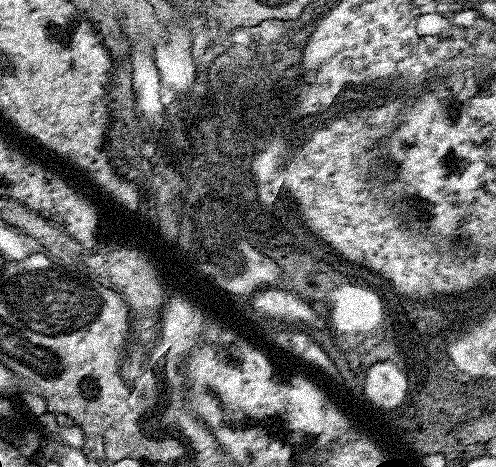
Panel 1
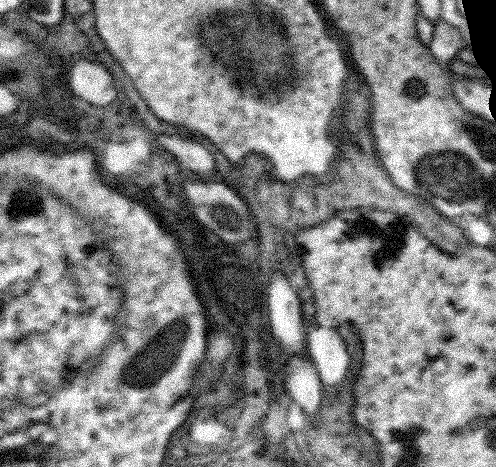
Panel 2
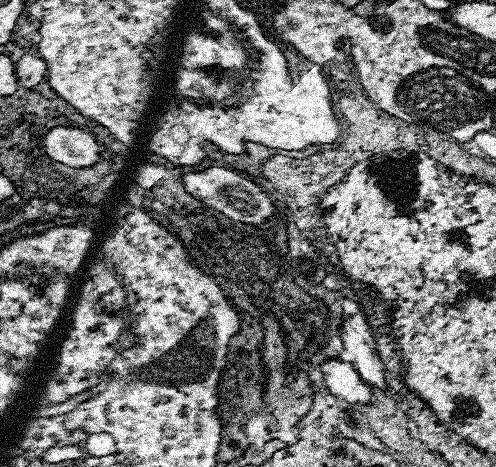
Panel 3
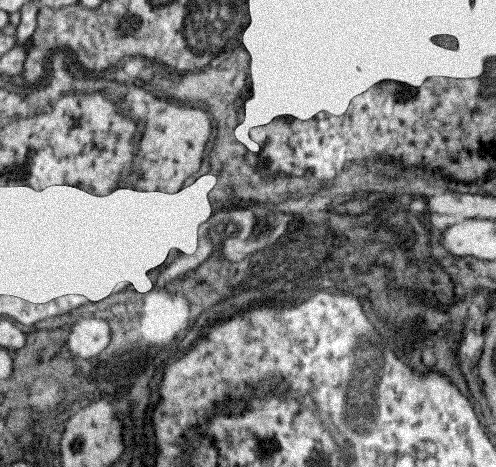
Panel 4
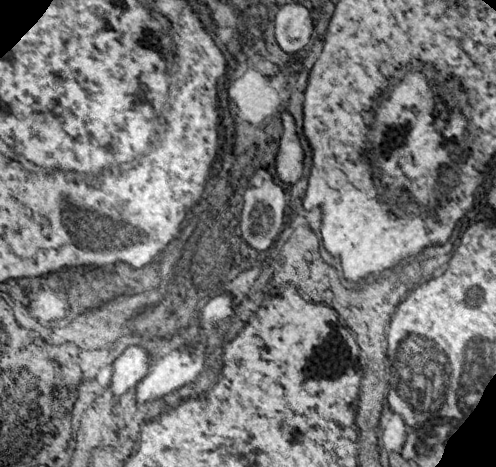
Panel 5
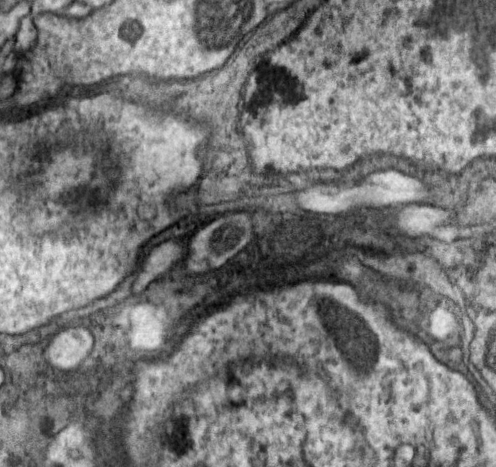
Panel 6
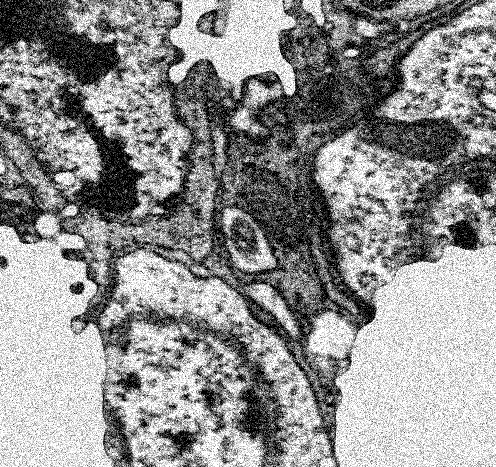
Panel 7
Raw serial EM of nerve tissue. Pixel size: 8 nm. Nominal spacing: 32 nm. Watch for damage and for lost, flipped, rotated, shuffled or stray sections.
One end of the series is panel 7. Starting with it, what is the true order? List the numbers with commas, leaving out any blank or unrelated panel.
7, 4, 1, 3, 5, 6, 2

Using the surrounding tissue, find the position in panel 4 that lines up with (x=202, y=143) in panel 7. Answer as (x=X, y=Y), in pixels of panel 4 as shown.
(x=320, y=188)

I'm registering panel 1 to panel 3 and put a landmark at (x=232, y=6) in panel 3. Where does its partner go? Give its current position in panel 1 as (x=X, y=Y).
(x=189, y=426)

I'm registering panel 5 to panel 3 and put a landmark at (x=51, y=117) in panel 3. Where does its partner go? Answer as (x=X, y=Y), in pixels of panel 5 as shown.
(x=312, y=4)

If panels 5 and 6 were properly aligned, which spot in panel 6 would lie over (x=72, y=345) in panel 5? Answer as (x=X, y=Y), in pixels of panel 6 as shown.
(x=451, y=278)

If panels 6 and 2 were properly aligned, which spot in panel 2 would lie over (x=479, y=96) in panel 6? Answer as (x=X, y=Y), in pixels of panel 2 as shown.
(x=436, y=430)

